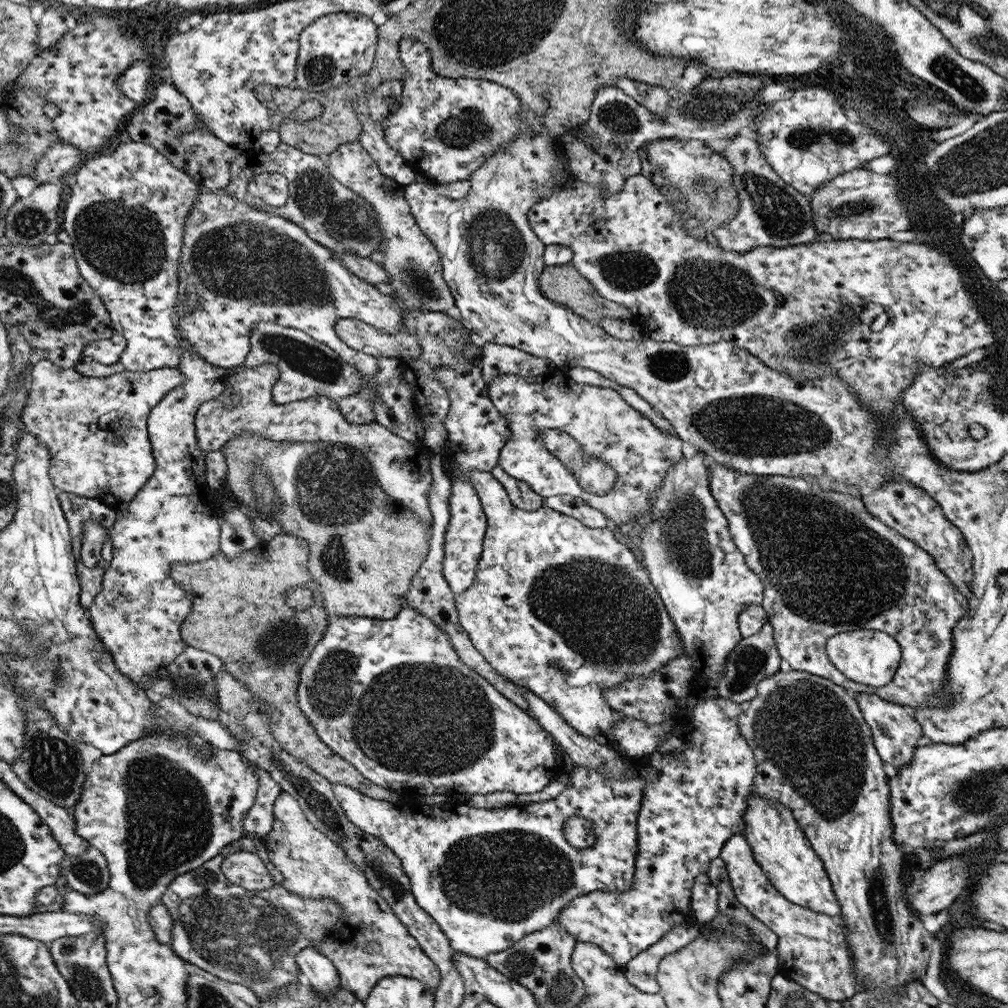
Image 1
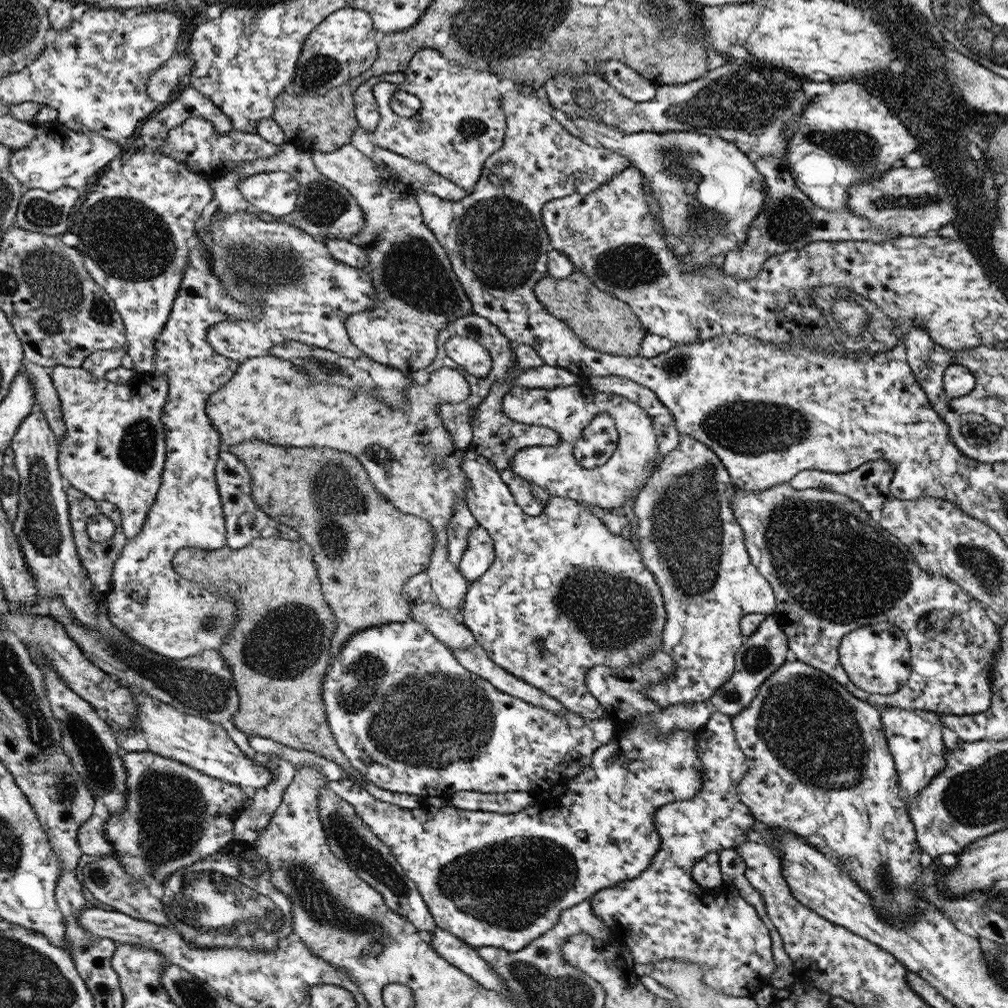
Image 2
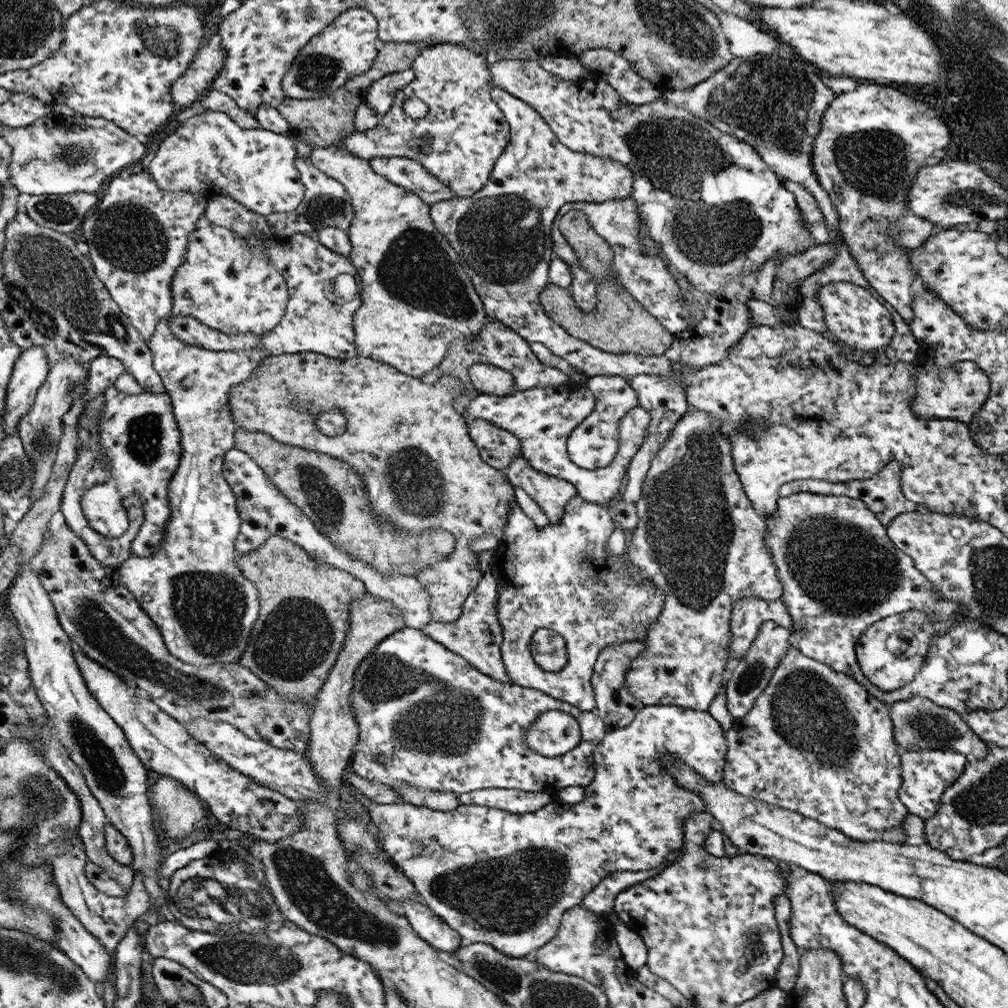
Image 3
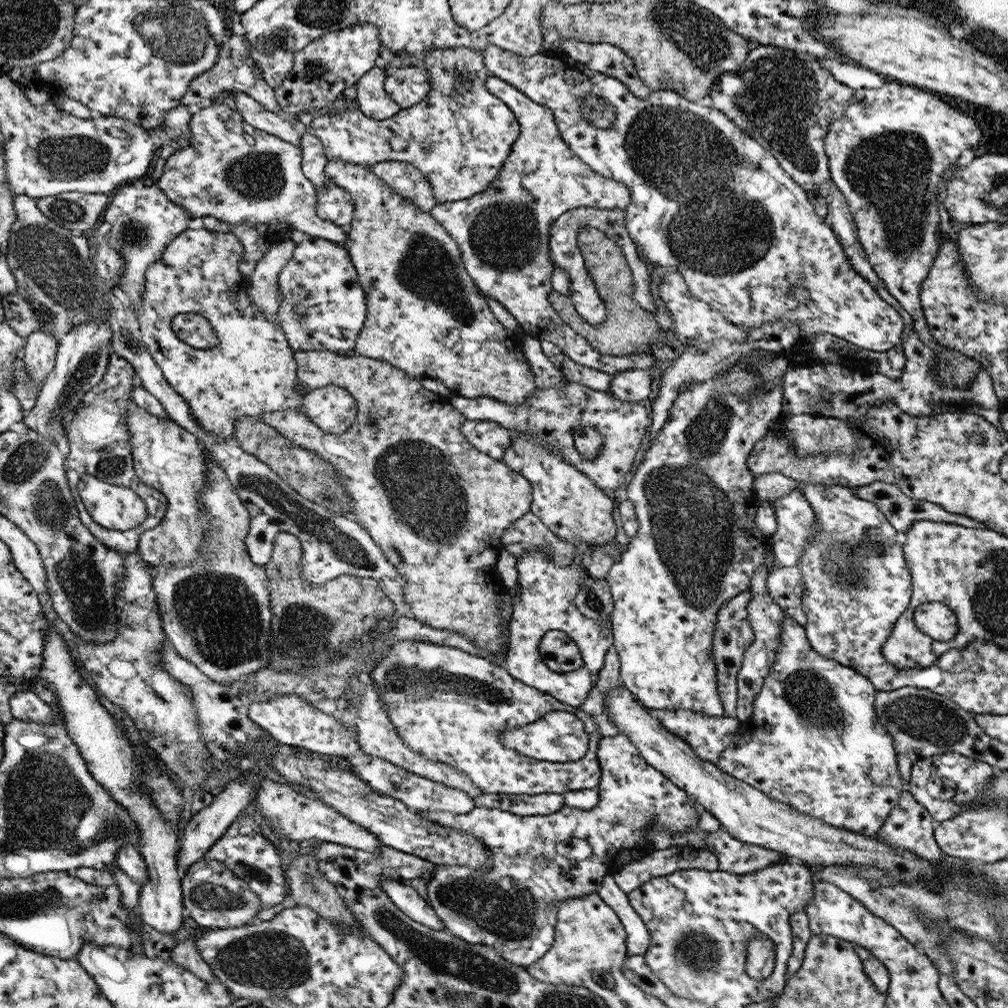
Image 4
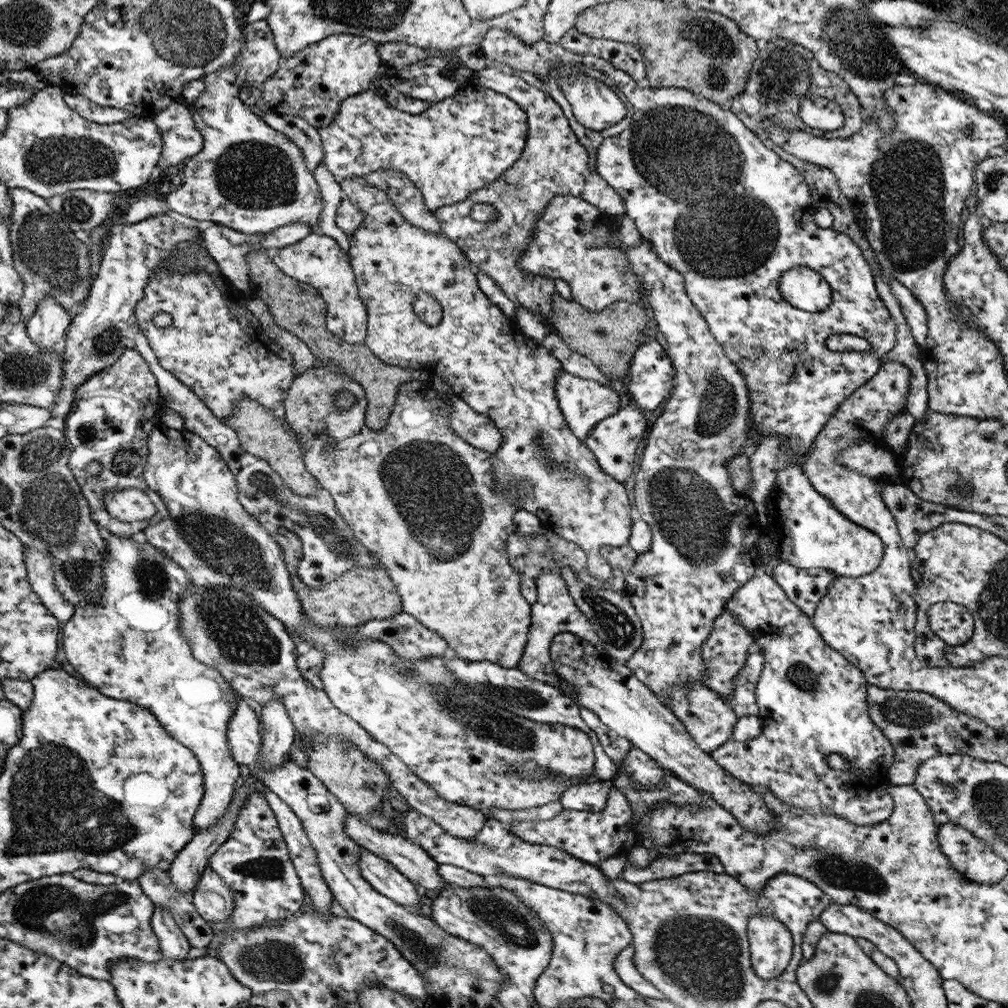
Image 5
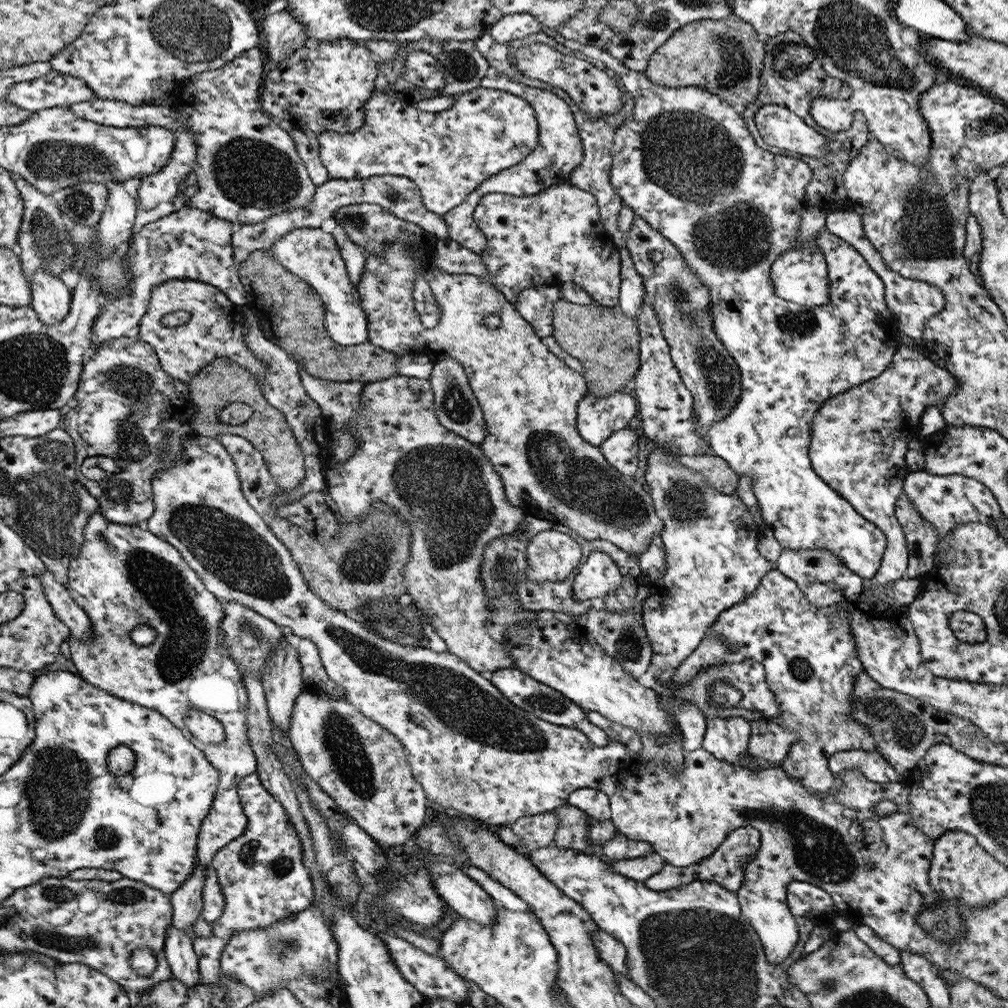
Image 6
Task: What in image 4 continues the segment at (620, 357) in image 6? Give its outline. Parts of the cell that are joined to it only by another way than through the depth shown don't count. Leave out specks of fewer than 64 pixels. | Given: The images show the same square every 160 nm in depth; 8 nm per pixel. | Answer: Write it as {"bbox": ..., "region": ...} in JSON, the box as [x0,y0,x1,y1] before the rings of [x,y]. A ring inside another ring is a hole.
{"bbox":[549,226,665,355],"region":[[[585,226],[577,232],[577,241],[580,245],[582,257],[586,258],[588,275],[594,279],[598,287],[599,297],[605,306],[605,320],[600,325],[591,326],[578,315],[574,303],[568,294],[561,294],[554,290],[549,294],[549,301],[554,311],[558,312],[562,321],[569,324],[573,330],[584,337],[599,353],[605,355],[631,355],[655,345],[665,337],[654,319],[654,315],[644,310],[633,297],[633,279],[628,267],[624,252],[616,245],[615,241],[608,238],[598,229]]]}

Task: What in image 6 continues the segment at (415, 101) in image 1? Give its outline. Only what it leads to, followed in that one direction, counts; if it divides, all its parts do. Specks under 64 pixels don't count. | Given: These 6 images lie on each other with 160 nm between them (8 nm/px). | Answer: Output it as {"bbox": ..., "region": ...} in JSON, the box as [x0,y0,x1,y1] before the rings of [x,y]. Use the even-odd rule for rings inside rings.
{"bbox":[317,88,540,215],"region":[[[482,88],[458,94],[448,110],[422,112],[392,94],[374,91],[366,101],[365,124],[351,133],[327,130],[317,135],[319,157],[332,179],[363,179],[390,174],[413,179],[424,196],[424,205],[445,215],[466,200],[482,182],[524,161],[540,140],[536,111],[526,99],[506,91]]]}

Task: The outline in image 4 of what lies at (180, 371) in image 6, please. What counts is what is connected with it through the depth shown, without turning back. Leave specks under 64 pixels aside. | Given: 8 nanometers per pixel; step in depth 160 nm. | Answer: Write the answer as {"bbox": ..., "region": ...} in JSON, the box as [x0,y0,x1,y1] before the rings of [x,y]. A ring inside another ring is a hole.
{"bbox":[135,229,357,438],"region":[[[190,229],[185,230],[184,233],[179,234],[178,237],[174,238],[170,246],[166,247],[164,255],[146,269],[146,287],[144,287],[143,295],[143,304],[140,305],[140,309],[135,312],[137,319],[140,320],[141,326],[141,338],[144,340],[145,345],[148,347],[150,352],[152,352],[153,358],[157,361],[157,365],[161,367],[164,371],[166,380],[169,380],[170,386],[174,388],[185,398],[185,401],[189,403],[191,408],[191,413],[194,415],[196,422],[209,434],[217,436],[218,438],[233,438],[236,433],[236,420],[243,416],[261,416],[262,413],[266,414],[269,412],[278,412],[288,409],[295,409],[300,413],[304,413],[309,419],[310,422],[313,422],[316,426],[319,426],[324,432],[328,434],[342,434],[346,432],[352,424],[354,424],[355,418],[357,417],[357,404],[356,399],[338,386],[326,386],[322,388],[314,389],[308,393],[298,394],[296,392],[297,386],[297,362],[294,360],[293,354],[296,352],[293,348],[289,347],[288,338],[283,333],[276,324],[274,324],[269,318],[266,318],[258,307],[255,305],[255,302],[250,298],[249,295],[249,286],[248,279],[245,277],[245,274],[242,274],[241,270],[238,270],[238,263],[240,259],[244,257],[244,246],[242,246],[241,240],[232,233],[221,233],[220,231],[211,231],[208,229]],[[185,313],[196,313],[200,316],[204,316],[214,330],[217,332],[219,343],[218,346],[213,346],[209,349],[195,349],[187,343],[184,343],[181,339],[171,331],[171,322],[172,319],[180,314]]]}

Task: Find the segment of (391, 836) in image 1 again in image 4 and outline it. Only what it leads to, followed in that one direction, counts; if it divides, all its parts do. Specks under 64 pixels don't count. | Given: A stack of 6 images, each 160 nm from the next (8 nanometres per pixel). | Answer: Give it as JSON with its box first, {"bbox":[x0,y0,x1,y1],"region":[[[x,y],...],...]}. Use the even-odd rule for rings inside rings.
{"bbox":[412,709,740,969],"region":[[[650,709],[650,714],[653,714],[670,732],[680,734],[681,738],[686,743],[691,744],[694,748],[694,753],[700,757],[700,759],[718,764],[722,754],[730,747],[732,741],[736,737],[737,729],[740,725],[740,720],[734,717],[713,717],[698,711],[689,711],[686,709],[678,709],[673,711]],[[619,733],[612,738],[602,738],[597,756],[602,774],[596,790],[601,801],[594,809],[580,810],[564,806],[552,814],[536,816],[518,816],[496,808],[480,807],[461,815],[412,810],[414,814],[420,814],[432,822],[461,830],[462,834],[473,834],[491,852],[494,863],[492,870],[472,870],[468,866],[440,864],[436,865],[434,876],[423,882],[427,903],[441,918],[448,932],[469,943],[491,946],[508,962],[527,969],[544,957],[556,940],[557,906],[561,900],[596,893],[606,875],[614,875],[626,864],[640,861],[653,852],[646,836],[649,826],[663,826],[674,833],[697,829],[699,810],[696,809],[696,803],[680,787],[646,763],[628,736]],[[574,838],[588,842],[592,856],[586,860],[574,860],[568,854],[568,840]]]}

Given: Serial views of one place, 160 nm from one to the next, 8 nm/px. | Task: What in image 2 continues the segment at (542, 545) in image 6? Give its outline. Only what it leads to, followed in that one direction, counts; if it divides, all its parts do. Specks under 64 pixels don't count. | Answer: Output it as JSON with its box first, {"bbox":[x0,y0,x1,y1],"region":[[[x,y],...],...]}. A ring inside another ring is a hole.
{"bbox":[208,354,472,610],"region":[[[268,354],[240,363],[240,368],[234,373],[233,378],[230,378],[229,383],[209,398],[208,415],[213,427],[221,434],[222,451],[242,441],[258,439],[283,447],[290,445],[298,448],[331,448],[356,457],[373,479],[379,493],[386,494],[386,498],[389,498],[389,501],[404,514],[419,516],[434,527],[435,547],[425,574],[430,577],[430,584],[439,604],[448,610],[456,610],[464,601],[470,582],[462,576],[457,566],[448,561],[446,526],[452,516],[455,500],[460,497],[465,500],[467,497],[465,494],[471,487],[461,469],[461,462],[468,449],[460,450],[451,441],[449,430],[438,416],[437,408],[443,402],[465,405],[472,391],[465,376],[453,368],[439,368],[431,372],[426,385],[416,385],[412,378],[409,381],[410,387],[404,391],[407,404],[403,408],[393,408],[381,402],[376,389],[354,391],[336,385],[320,385],[314,383],[303,368],[295,366],[289,359]]]}

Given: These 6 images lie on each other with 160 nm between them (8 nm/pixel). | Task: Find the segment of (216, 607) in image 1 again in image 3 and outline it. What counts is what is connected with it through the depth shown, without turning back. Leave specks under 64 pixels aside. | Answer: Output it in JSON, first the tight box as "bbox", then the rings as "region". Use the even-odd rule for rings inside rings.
{"bbox":[237,537,368,709],"region":[[[282,537],[267,538],[257,549],[239,554],[237,568],[260,592],[260,613],[253,626],[249,644],[238,663],[259,676],[270,688],[274,688],[283,700],[294,702],[299,698],[313,709],[321,689],[328,680],[329,670],[336,664],[338,653],[345,644],[350,626],[349,606],[354,599],[368,593],[365,584],[353,574],[336,569],[328,563],[317,565],[314,554]]]}

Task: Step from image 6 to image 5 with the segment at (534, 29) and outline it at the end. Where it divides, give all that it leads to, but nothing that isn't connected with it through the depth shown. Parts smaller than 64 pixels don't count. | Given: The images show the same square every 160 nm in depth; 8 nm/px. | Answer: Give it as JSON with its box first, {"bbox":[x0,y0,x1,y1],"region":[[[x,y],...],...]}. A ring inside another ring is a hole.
{"bbox":[479,28,898,577],"region":[[[491,28],[486,36],[479,44],[483,55],[487,58],[495,60],[499,67],[505,68],[511,72],[519,73],[520,75],[533,74],[536,80],[543,80],[549,77],[549,67],[559,67],[561,62],[567,63],[570,60],[578,59],[583,65],[588,68],[593,68],[607,74],[616,83],[616,88],[628,98],[633,104],[634,115],[630,121],[629,127],[625,128],[620,134],[605,138],[597,148],[595,154],[595,168],[597,173],[623,198],[625,202],[625,214],[634,220],[636,228],[640,231],[641,240],[647,240],[658,258],[662,259],[668,266],[680,272],[685,278],[685,287],[688,288],[689,297],[697,305],[698,311],[706,319],[710,330],[718,342],[723,344],[726,354],[730,360],[737,363],[739,369],[745,374],[746,386],[749,388],[751,398],[751,415],[753,416],[753,425],[755,431],[759,432],[757,444],[747,448],[743,454],[750,456],[761,444],[761,440],[776,435],[784,437],[789,442],[789,447],[801,455],[812,447],[818,433],[825,428],[830,417],[837,412],[839,406],[843,404],[856,390],[866,385],[877,374],[878,369],[882,368],[880,358],[890,352],[897,345],[898,334],[897,324],[894,322],[893,316],[890,314],[889,308],[885,306],[884,300],[881,298],[880,292],[877,291],[876,276],[873,275],[868,260],[862,255],[862,250],[857,246],[847,234],[842,234],[841,231],[836,231],[832,228],[826,229],[819,227],[816,223],[816,207],[811,207],[812,194],[808,189],[808,184],[804,176],[792,165],[784,161],[776,154],[776,152],[768,149],[760,139],[748,129],[732,111],[723,110],[720,104],[712,102],[708,98],[704,98],[700,94],[694,94],[693,91],[684,90],[678,87],[662,87],[659,89],[650,88],[647,84],[639,84],[636,79],[626,71],[618,70],[612,67],[612,63],[592,56],[592,54],[576,54],[562,48],[560,44],[550,44],[543,40],[536,44],[524,44],[511,30],[507,28]],[[797,267],[806,267],[810,270],[816,270],[816,273],[830,284],[830,291],[833,292],[833,301],[829,304],[826,310],[818,313],[810,313],[808,311],[799,310],[793,304],[786,302],[785,297],[781,294],[780,283],[781,276],[788,273],[788,270]],[[835,334],[849,334],[852,336],[860,336],[871,344],[871,352],[861,354],[847,352],[834,352],[826,346],[826,339]],[[795,462],[785,466],[778,473],[776,482],[770,492],[770,499],[766,501],[769,523],[772,525],[772,543],[777,548],[777,553],[781,560],[796,568],[824,568],[832,570],[836,575],[846,575],[847,577],[859,577],[870,574],[881,564],[885,552],[885,543],[881,538],[846,518],[833,502],[830,502],[825,495],[814,490],[813,483],[809,481],[802,464]]]}

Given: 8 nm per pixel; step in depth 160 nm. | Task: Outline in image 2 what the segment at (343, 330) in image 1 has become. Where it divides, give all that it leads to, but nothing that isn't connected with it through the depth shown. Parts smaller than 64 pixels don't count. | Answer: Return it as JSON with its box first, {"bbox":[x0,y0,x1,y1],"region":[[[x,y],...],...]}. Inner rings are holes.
{"bbox":[312,143,474,377],"region":[[[348,143],[334,152],[312,152],[312,155],[321,173],[325,174],[326,178],[345,186],[365,213],[365,228],[354,237],[350,237],[349,241],[366,250],[368,256],[366,270],[373,282],[376,295],[379,296],[379,303],[372,306],[370,311],[354,314],[348,318],[345,326],[349,337],[358,350],[368,358],[374,359],[374,362],[397,368],[410,377],[413,374],[423,373],[436,356],[436,337],[439,330],[446,328],[450,322],[473,315],[474,312],[472,302],[466,295],[457,272],[454,271],[448,252],[424,221],[417,195],[388,170],[372,162],[370,157],[357,147]]]}

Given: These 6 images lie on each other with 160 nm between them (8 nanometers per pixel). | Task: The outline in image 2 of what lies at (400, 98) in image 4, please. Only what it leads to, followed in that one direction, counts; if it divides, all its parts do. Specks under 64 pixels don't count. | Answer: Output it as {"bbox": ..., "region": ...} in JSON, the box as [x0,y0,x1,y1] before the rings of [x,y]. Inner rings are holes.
{"bbox":[354,73,405,132],"region":[[[390,73],[370,78],[364,85],[358,86],[354,91],[355,114],[359,126],[366,132],[375,132],[381,114],[378,110],[378,98],[387,85],[398,86],[405,79],[404,73]]]}

